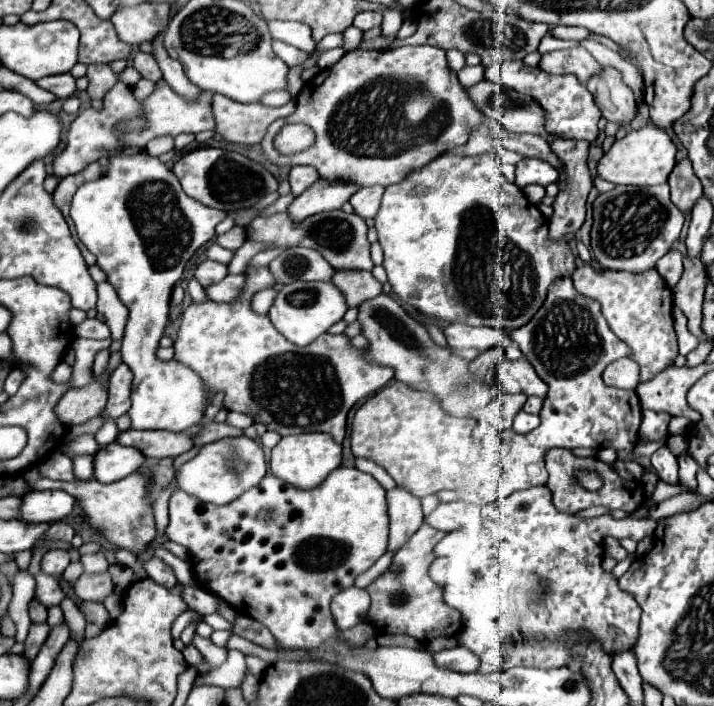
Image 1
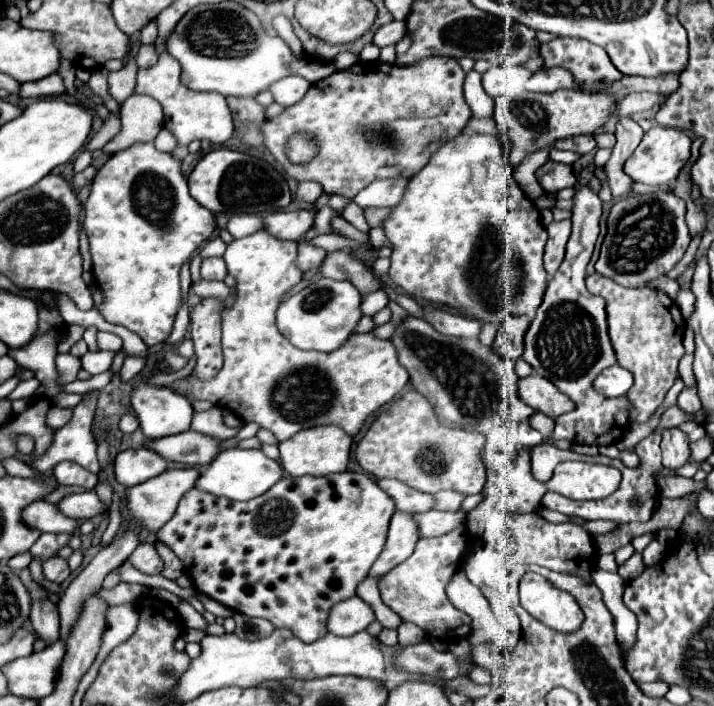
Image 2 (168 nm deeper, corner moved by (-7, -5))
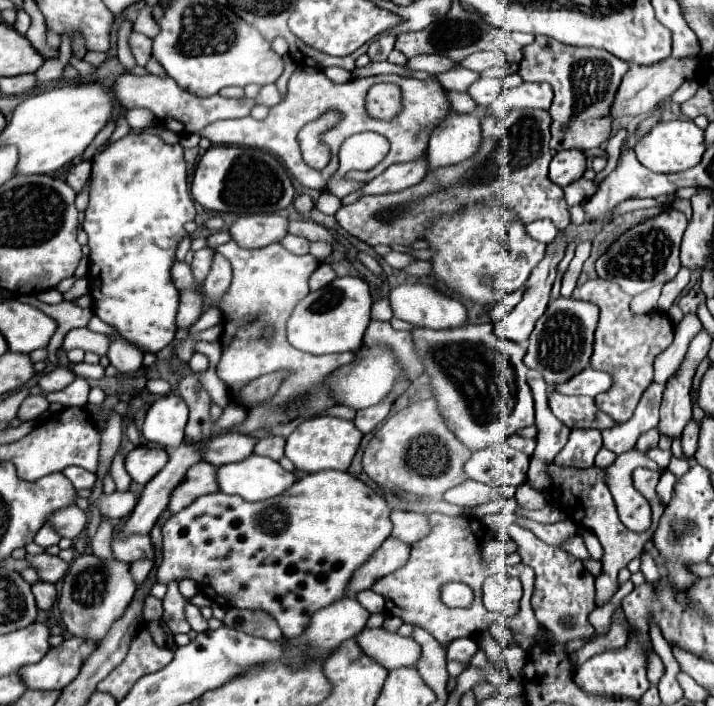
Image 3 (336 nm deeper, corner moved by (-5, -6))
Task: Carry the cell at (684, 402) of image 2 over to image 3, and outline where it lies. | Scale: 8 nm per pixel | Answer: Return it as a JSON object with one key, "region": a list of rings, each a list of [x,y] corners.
{"region":[[[690,419],[682,433],[682,449],[686,455],[694,455],[696,447],[698,447],[698,423],[696,419]]]}

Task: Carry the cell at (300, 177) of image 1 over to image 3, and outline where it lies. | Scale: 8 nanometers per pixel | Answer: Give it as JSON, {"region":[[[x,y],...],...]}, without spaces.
{"region":[[[298,195],[298,197],[294,199],[294,209],[296,209],[298,213],[308,213],[308,211],[312,211],[312,209],[314,209],[312,197],[310,197],[310,195]]]}

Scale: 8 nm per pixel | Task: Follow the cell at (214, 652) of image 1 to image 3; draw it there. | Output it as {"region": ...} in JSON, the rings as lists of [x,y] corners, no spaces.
{"region":[[[116,533],[112,535],[112,551],[114,557],[122,563],[134,563],[140,559],[152,559],[154,549],[150,543],[150,535],[132,535],[126,539],[116,539]]]}

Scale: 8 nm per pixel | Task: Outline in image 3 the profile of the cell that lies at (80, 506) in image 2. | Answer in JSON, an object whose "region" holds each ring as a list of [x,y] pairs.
{"region":[[[114,491],[112,495],[106,495],[106,493],[100,495],[100,497],[94,501],[94,507],[96,507],[96,509],[100,511],[100,515],[106,517],[106,519],[112,519],[112,517],[122,519],[122,517],[126,517],[126,515],[132,513],[136,501],[138,501],[138,497],[136,497],[134,493],[130,493],[130,491],[124,491],[124,493]]]}

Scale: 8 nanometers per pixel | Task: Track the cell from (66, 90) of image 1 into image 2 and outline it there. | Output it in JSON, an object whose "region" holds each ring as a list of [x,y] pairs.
{"region":[[[52,74],[48,78],[40,78],[36,82],[24,82],[20,84],[20,98],[42,98],[42,96],[54,96],[54,94],[62,94],[64,92],[64,84],[60,74]]]}

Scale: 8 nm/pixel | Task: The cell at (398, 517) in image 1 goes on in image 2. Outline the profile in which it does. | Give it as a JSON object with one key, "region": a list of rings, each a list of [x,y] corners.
{"region":[[[396,512],[390,522],[386,546],[384,546],[382,554],[378,556],[378,560],[374,562],[374,566],[370,568],[368,576],[380,578],[380,576],[388,574],[392,568],[396,568],[398,564],[402,564],[404,560],[408,560],[414,552],[418,538],[420,536],[418,536],[416,522],[412,520],[412,514]]]}

